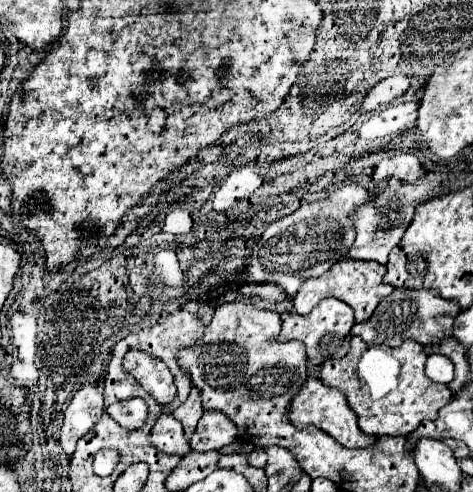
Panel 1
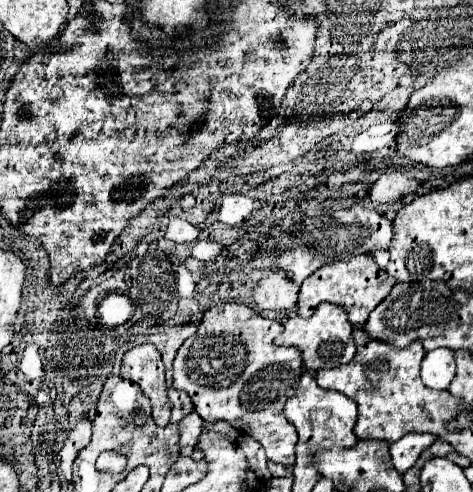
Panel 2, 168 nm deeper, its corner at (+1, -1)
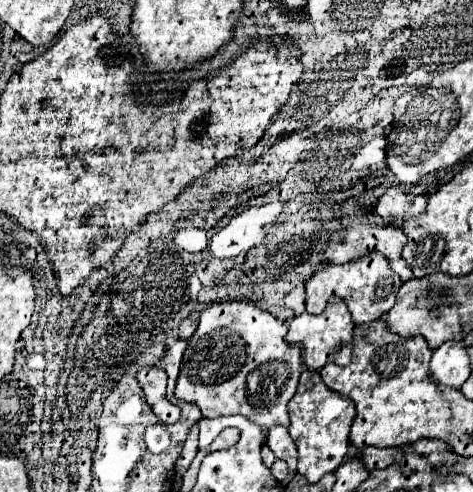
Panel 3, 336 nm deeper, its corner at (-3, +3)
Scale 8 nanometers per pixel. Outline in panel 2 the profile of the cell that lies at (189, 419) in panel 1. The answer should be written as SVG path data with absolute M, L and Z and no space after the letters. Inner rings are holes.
M192 410L188 416L184 416L180 420L180 454L182 456L190 456L196 442L198 442L198 436L202 434L202 418L198 416L196 410Z

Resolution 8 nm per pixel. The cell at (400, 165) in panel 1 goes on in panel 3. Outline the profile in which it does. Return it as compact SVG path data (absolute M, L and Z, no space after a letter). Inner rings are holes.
M396 186L388 188L376 206L376 214L382 216L386 224L394 226L402 226L406 218L414 218L424 212L426 212L426 196L406 194Z

